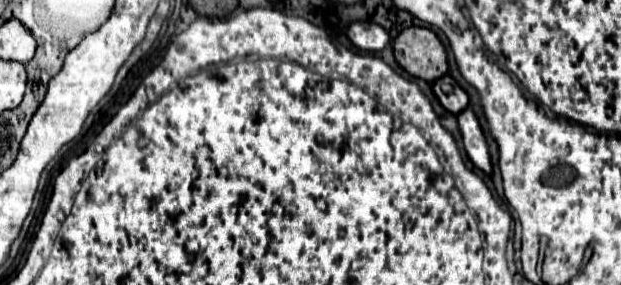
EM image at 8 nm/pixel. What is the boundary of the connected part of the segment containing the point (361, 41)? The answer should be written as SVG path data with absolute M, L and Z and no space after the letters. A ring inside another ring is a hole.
M368 21L350 23L346 35L360 51L376 53L376 51L382 51L390 43L390 37L388 37L386 29L382 29L376 23L368 23Z

